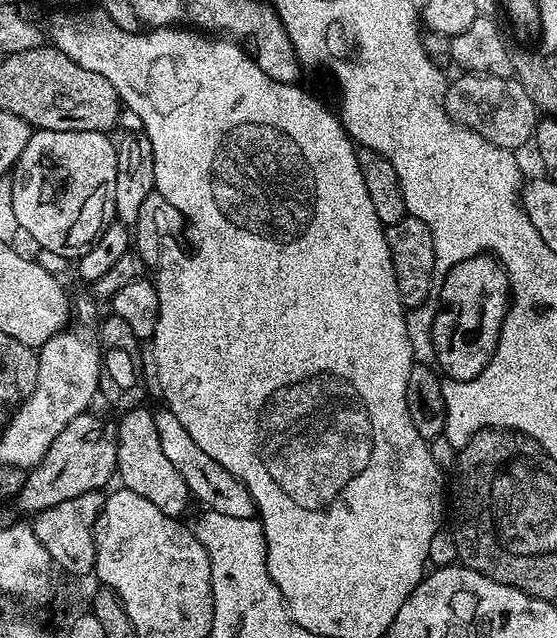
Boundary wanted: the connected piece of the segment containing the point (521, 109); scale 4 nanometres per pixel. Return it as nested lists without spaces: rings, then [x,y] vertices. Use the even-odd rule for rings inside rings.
[[[472,73],[458,76],[445,89],[445,111],[456,123],[479,133],[479,137],[491,141],[491,145],[499,145],[511,152],[516,152],[517,147],[534,138],[539,112],[515,77],[504,79]]]

